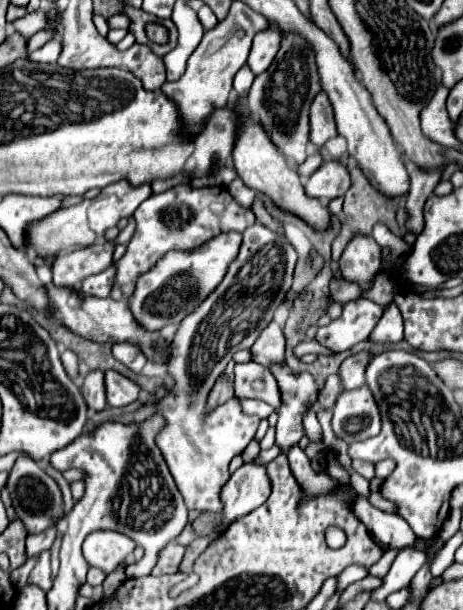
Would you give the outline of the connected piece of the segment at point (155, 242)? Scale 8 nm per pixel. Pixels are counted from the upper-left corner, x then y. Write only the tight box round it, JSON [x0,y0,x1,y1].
[115,184,257,298]

